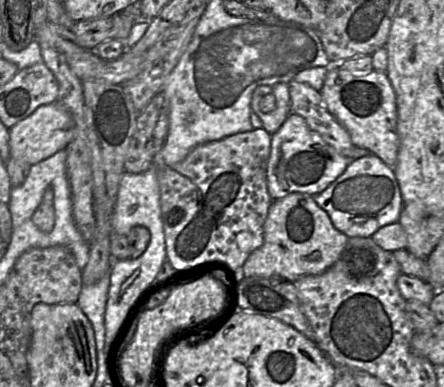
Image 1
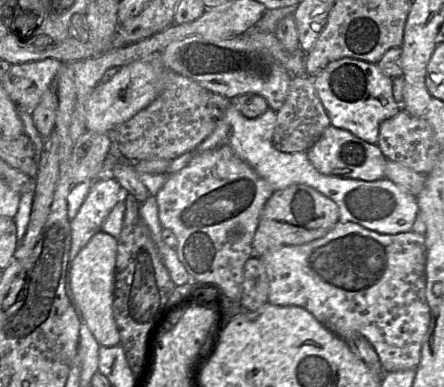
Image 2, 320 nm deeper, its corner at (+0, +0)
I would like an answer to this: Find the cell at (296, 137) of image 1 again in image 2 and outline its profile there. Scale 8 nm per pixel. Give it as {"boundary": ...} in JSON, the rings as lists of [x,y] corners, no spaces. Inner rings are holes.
{"boundary":[[[330,125],[321,137],[306,152],[309,161],[320,173],[343,179],[376,181],[385,177],[385,167],[388,161],[376,144],[356,137],[347,130]]]}

